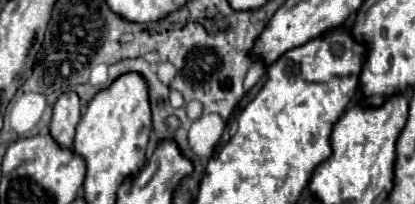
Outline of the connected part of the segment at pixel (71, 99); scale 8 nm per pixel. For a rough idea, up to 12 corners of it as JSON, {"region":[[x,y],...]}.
{"region":[[63,93],[53,105],[51,135],[71,147],[81,99]]}

